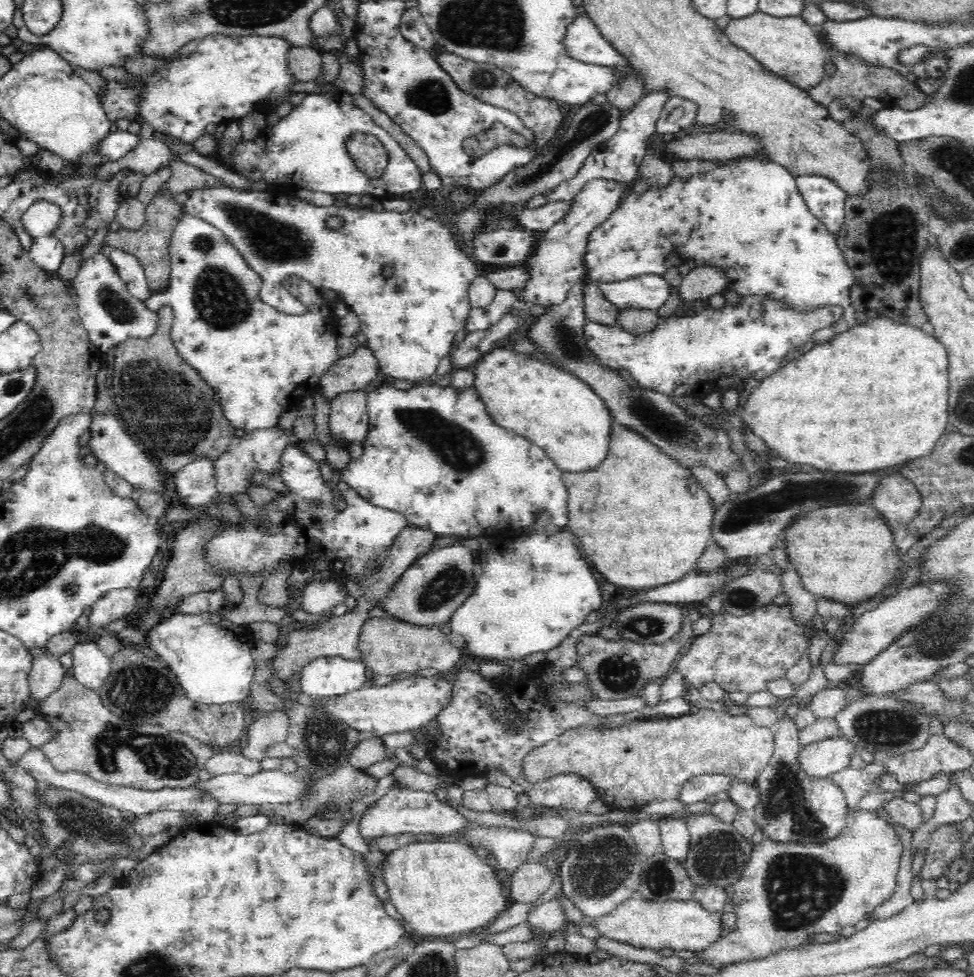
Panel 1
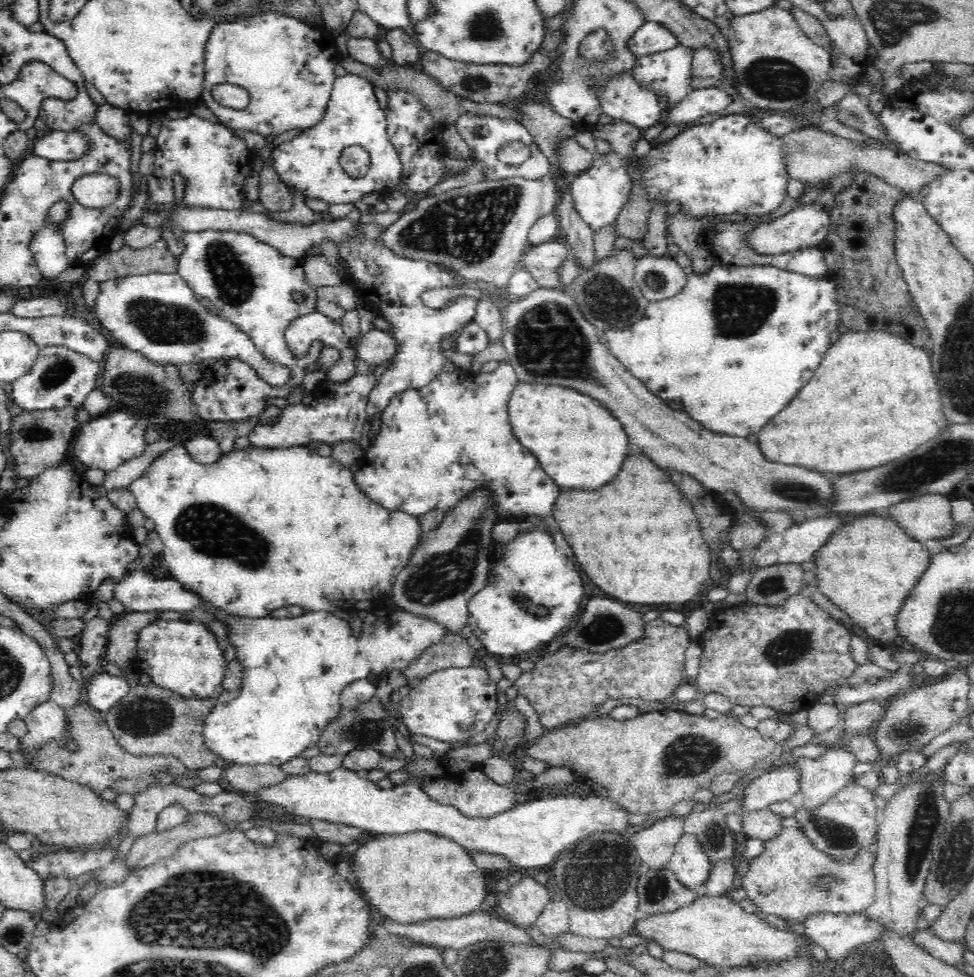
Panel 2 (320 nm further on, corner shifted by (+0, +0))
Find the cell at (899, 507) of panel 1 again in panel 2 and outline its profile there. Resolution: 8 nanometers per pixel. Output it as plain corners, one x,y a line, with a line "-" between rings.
925,494
900,500
888,509
890,517
914,540
921,543
925,540
947,538
956,531
949,496

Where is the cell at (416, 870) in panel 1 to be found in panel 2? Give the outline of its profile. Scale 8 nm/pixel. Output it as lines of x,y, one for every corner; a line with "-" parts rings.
428,831
380,835
361,845
354,854
352,871
363,897
379,915
402,924
420,919
453,919
478,910
486,898
486,871
478,868
468,850
457,842

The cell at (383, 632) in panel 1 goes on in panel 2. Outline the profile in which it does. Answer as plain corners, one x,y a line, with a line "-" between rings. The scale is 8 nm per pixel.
448,632
440,644
426,648
402,674
411,682
445,668
472,666
475,650
459,633

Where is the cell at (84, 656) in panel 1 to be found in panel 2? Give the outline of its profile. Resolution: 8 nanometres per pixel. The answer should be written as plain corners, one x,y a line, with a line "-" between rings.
106,671
92,676
86,682
87,700
90,705
106,714
110,708
114,708
128,692
130,683
124,677
109,675

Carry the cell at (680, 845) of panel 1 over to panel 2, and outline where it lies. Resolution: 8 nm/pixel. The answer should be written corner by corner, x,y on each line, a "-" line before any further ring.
684,833
675,846
668,868
673,871
680,884
694,889
704,885
713,866
697,837

